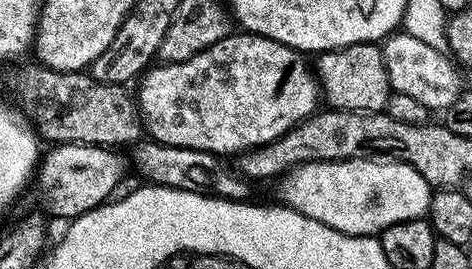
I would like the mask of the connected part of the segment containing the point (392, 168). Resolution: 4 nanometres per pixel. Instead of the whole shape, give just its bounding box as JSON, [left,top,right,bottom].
[277,155,432,237]

